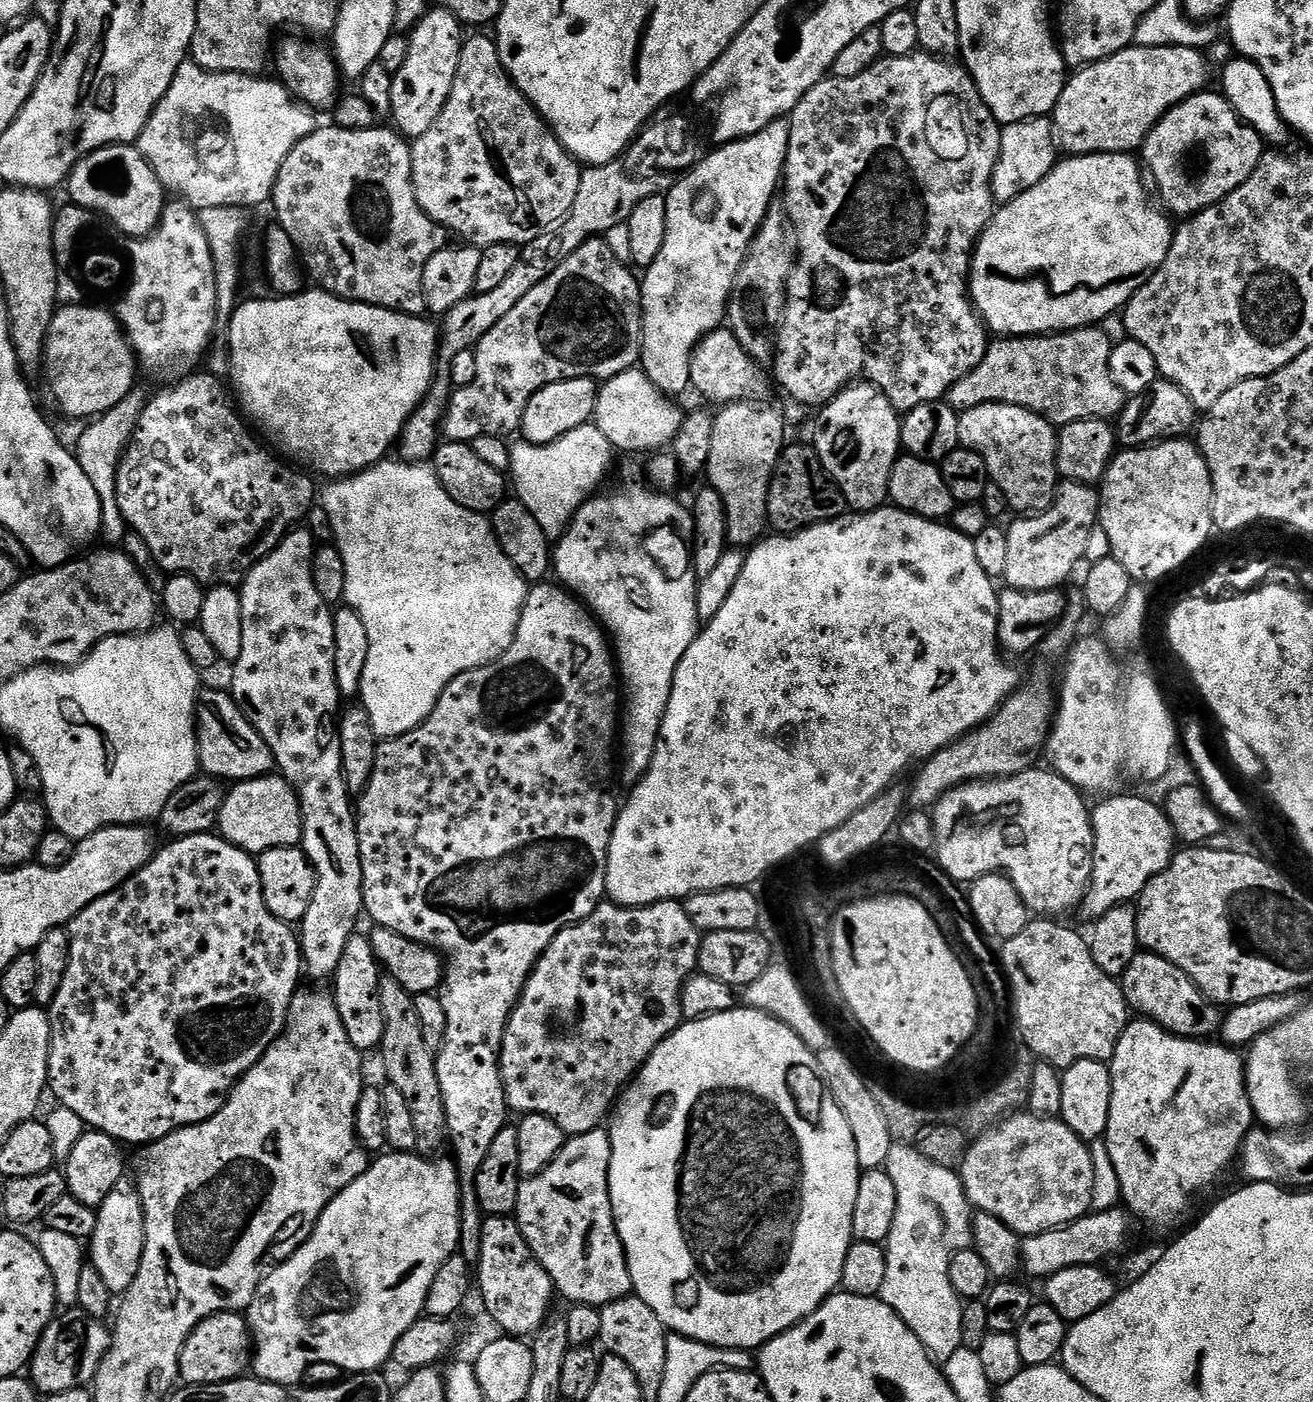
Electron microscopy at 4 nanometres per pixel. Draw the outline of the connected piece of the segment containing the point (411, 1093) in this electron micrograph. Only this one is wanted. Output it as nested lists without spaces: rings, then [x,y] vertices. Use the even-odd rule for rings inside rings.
[[[384,978],[380,981],[380,1001],[384,1011],[384,1040],[379,1046],[379,1051],[384,1052],[384,1068],[388,1071],[389,1082],[401,1092],[397,1093],[409,1104],[410,1111],[420,1117],[414,1120],[411,1131],[416,1136],[415,1149],[426,1154],[446,1138],[434,1052],[424,1040],[424,1030],[418,1023],[417,1013],[414,1010],[412,1013],[414,997],[411,992],[406,991],[396,980]]]

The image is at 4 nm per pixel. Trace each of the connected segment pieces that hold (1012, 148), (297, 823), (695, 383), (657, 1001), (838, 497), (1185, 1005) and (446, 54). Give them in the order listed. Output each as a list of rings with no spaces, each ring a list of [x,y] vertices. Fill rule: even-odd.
[[[1037,118],[1023,120],[1017,124],[1005,124],[1001,127],[1002,150],[998,154],[998,162],[994,166],[992,175],[992,199],[997,205],[1003,206],[1014,202],[1026,190],[1038,186],[1042,178],[1052,173],[1058,163],[1058,141],[1056,129],[1051,119]]]
[[[279,775],[260,776],[257,780],[241,780],[233,792],[224,797],[218,821],[219,835],[249,854],[259,854],[271,848],[294,848],[304,835],[304,820],[300,816],[295,795],[280,792]]]
[[[727,326],[716,328],[706,334],[692,351],[690,362],[691,387],[696,388],[700,396],[705,396],[715,406],[725,404],[739,404],[741,402],[760,402],[765,399],[768,392],[768,380],[760,370],[761,365],[753,360],[752,356],[744,349],[742,342]]]
[[[659,900],[657,904],[651,904],[645,908],[621,908],[619,904],[611,902],[601,902],[596,905],[594,911],[591,912],[587,918],[582,922],[573,924],[572,927],[562,930],[554,938],[554,942],[550,942],[550,946],[540,956],[539,962],[534,966],[534,970],[529,974],[528,981],[524,987],[524,992],[520,996],[520,1000],[516,1003],[516,1009],[513,1010],[508,1016],[508,1025],[504,1030],[504,1041],[500,1047],[500,1081],[504,1084],[504,1097],[508,1103],[509,1109],[516,1114],[527,1114],[530,1112],[537,1112],[543,1116],[549,1116],[554,1118],[554,1122],[558,1122],[558,1126],[562,1126],[562,1130],[569,1137],[581,1136],[586,1134],[590,1130],[601,1127],[609,1119],[610,1113],[613,1111],[614,1105],[621,1092],[628,1087],[630,1081],[639,1073],[641,1066],[650,1058],[650,1054],[654,1054],[656,1047],[663,1042],[673,1030],[679,1028],[682,1023],[682,1017],[680,1014],[680,995],[684,989],[684,984],[687,982],[688,977],[693,975],[697,971],[700,963],[700,941],[702,934],[694,926],[694,922],[690,922],[690,918],[686,914],[683,903],[679,900]]]
[[[789,443],[778,458],[774,478],[770,482],[768,495],[768,522],[777,533],[795,534],[812,524],[824,524],[828,520],[839,520],[845,515],[846,505],[842,490],[830,478],[822,466],[811,443]]]
[[[1147,950],[1136,953],[1134,962],[1126,966],[1124,975],[1119,977],[1120,988],[1129,1009],[1137,1017],[1153,1020],[1171,1036],[1183,1036],[1185,1040],[1204,1040],[1221,1031],[1222,1008],[1212,1003],[1196,989],[1196,984],[1174,962]]]
[[[433,7],[413,26],[408,36],[406,62],[402,62],[402,70],[392,74],[394,98],[390,120],[405,137],[426,134],[426,130],[438,122],[438,114],[442,114],[442,106],[446,106],[446,98],[450,98],[454,74],[458,74],[458,58],[465,39],[465,25],[444,8]]]

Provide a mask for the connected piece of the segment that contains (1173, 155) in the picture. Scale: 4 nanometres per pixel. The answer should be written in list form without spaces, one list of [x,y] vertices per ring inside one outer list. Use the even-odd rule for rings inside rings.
[[[1212,91],[1197,92],[1195,96],[1186,98],[1181,104],[1171,108],[1156,123],[1154,130],[1150,130],[1150,134],[1142,145],[1143,167],[1146,169],[1147,175],[1148,172],[1152,175],[1152,180],[1156,183],[1161,198],[1164,199],[1163,207],[1173,217],[1197,216],[1202,210],[1222,202],[1222,198],[1226,198],[1231,192],[1238,190],[1238,186],[1242,186],[1242,182],[1246,182],[1246,178],[1250,178],[1250,174],[1254,174],[1258,162],[1266,151],[1265,141],[1249,124],[1245,124],[1241,120],[1240,115],[1232,109],[1229,100],[1219,91]]]

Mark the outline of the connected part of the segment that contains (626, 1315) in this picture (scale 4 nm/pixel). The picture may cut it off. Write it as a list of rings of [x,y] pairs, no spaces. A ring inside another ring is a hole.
[[[635,1294],[624,1296],[618,1302],[610,1302],[600,1309],[600,1317],[600,1340],[616,1347],[613,1348],[614,1355],[628,1363],[641,1385],[659,1385],[666,1356],[666,1329],[661,1320]]]

